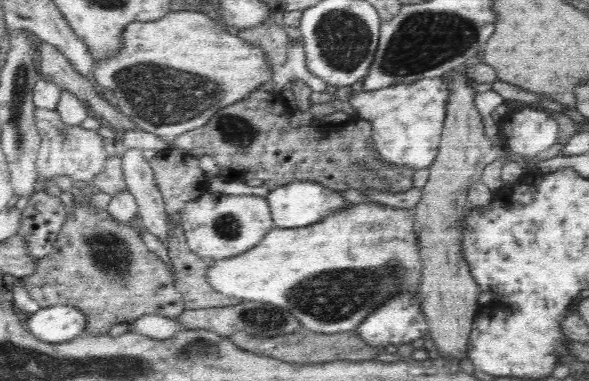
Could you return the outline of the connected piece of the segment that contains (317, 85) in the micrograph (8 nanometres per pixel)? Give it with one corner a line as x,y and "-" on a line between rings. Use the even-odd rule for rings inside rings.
288,37
286,61
273,75
271,85
275,87
275,91
282,93
286,84
295,79
306,83
312,92
323,92
328,87
328,84
319,76
307,69
303,43
294,42

